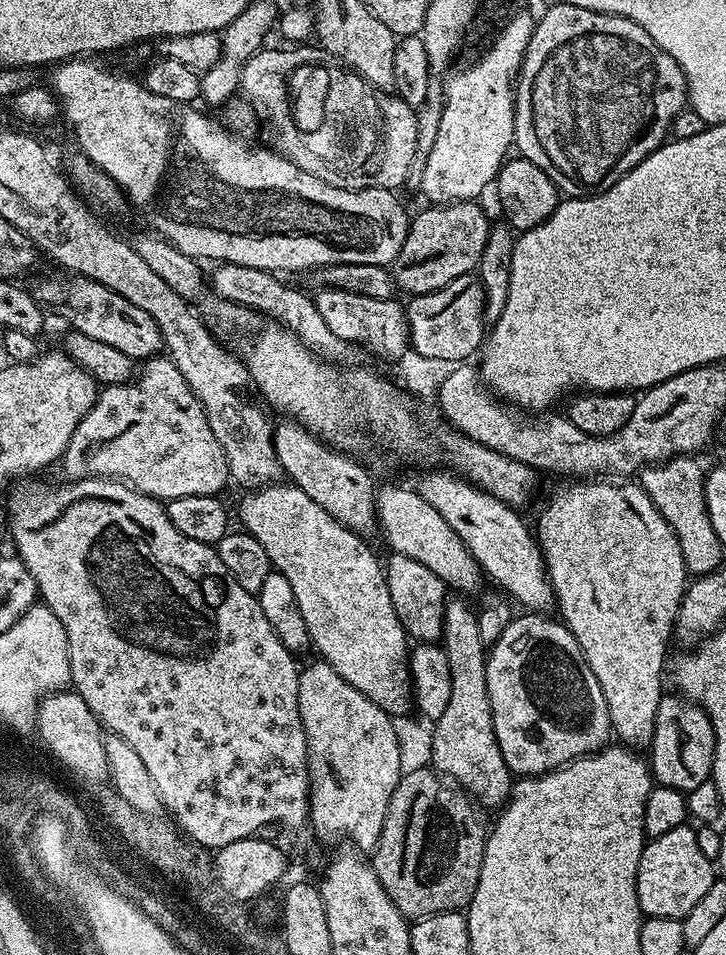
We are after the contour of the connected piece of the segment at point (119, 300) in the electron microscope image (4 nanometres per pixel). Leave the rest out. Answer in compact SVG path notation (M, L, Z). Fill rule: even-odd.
M60 274L64 276L48 276L36 285L31 285L33 298L45 309L57 308L71 327L77 332L86 334L86 338L95 338L98 342L106 342L106 346L114 346L114 350L122 350L134 362L151 360L164 347L164 339L150 314L134 302L126 302L122 294L114 294L106 286L94 282L85 276Z

